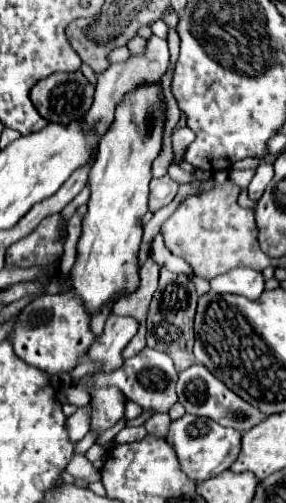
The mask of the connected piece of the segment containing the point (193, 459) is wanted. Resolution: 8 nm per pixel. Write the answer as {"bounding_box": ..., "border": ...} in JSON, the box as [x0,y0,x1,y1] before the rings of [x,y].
{"bounding_box":[167,415,241,481],"border":[[[183,415],[181,419],[171,421],[167,443],[175,449],[177,459],[181,463],[181,471],[191,481],[205,481],[211,479],[223,471],[229,469],[229,465],[237,459],[241,449],[241,433],[229,427],[221,427],[209,417],[197,417],[197,415]]]}

